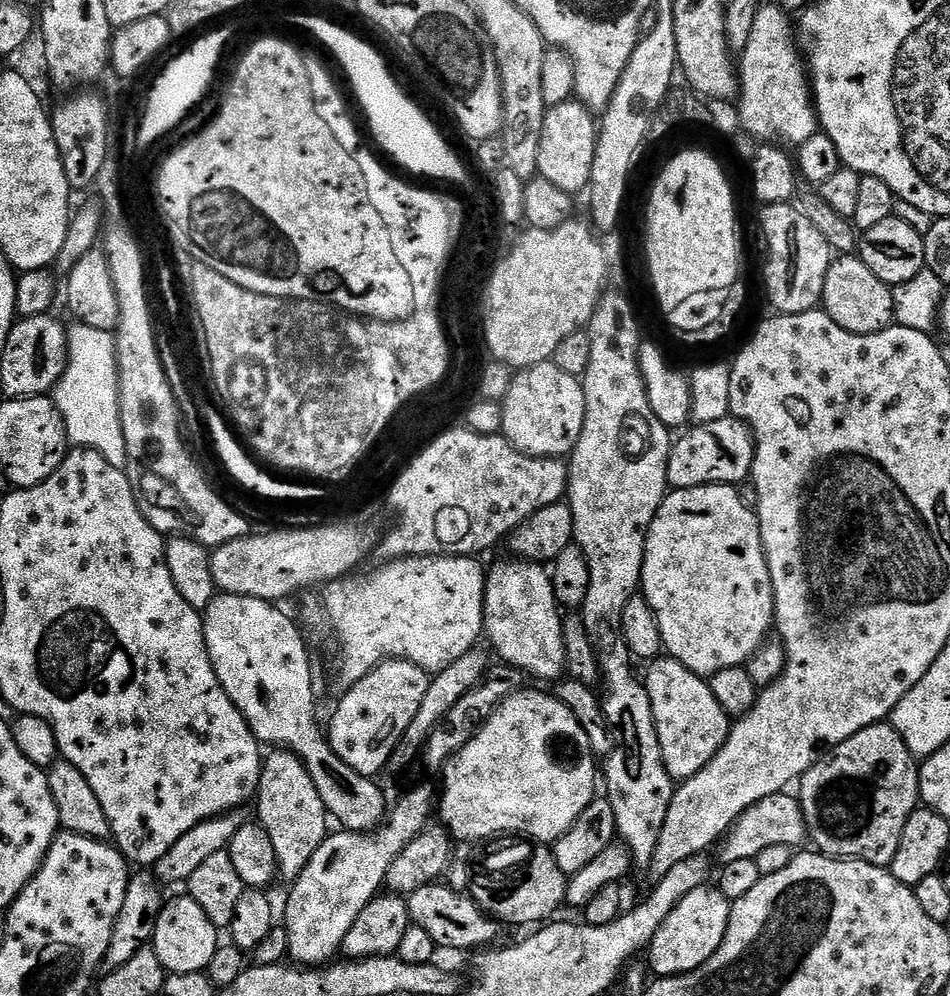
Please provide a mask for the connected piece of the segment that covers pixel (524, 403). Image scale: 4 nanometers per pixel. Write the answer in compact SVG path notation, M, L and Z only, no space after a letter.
M552 362L517 371L502 401L502 435L527 456L564 458L582 434L586 398L581 381Z

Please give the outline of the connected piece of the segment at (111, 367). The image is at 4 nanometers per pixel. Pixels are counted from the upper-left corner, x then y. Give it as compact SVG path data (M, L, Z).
M80 322L68 333L68 365L52 399L64 420L68 439L77 447L92 448L115 468L128 465L127 443L121 425L120 372L115 335Z

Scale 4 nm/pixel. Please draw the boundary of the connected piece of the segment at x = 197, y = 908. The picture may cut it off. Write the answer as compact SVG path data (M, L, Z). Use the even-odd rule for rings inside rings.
M183 894L161 907L160 916L152 929L150 946L158 954L158 962L162 962L165 973L174 976L194 974L210 968L218 947L216 935L218 929L208 920L206 910L188 894Z

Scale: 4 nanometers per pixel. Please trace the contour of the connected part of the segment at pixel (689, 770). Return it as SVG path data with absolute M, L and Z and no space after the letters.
M657 658L647 665L648 680L646 676L646 687L648 697L652 703L652 713L656 723L658 742L662 750L664 765L673 781L683 782L689 780L694 774L698 774L718 754L718 750L726 742L730 717L724 711L718 698L712 693L711 683L703 676L697 676L686 666L671 658Z

